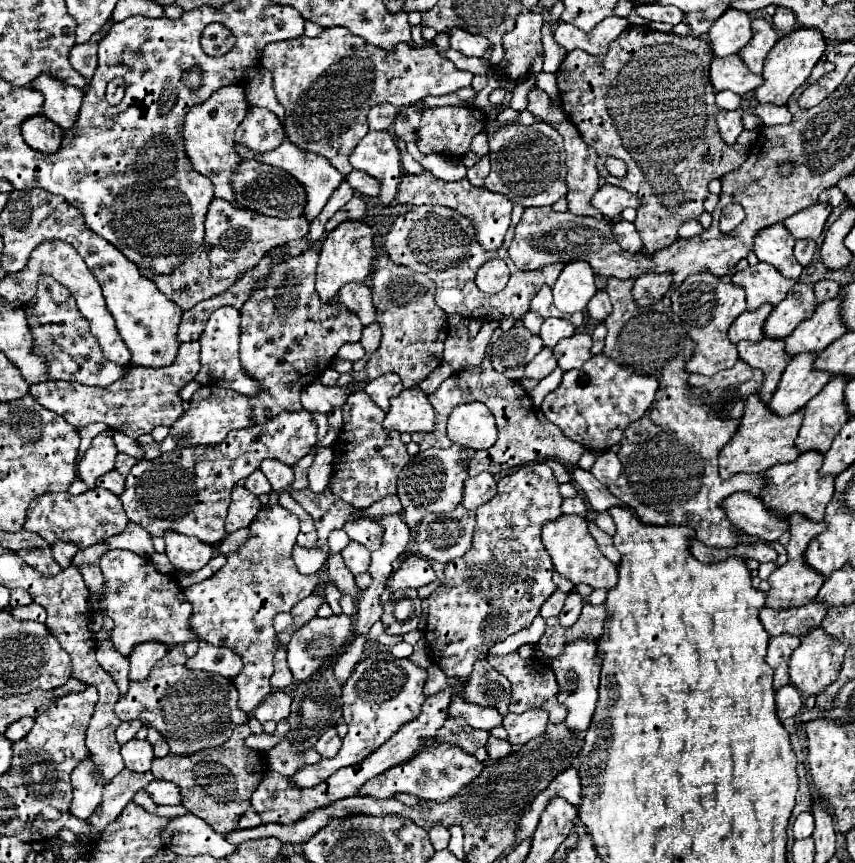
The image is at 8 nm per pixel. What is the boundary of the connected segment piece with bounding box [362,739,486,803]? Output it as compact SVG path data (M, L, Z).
M428 739L416 751L416 755L396 767L390 767L386 773L376 775L374 779L362 785L364 795L374 795L376 799L392 797L394 793L410 793L426 801L448 801L456 793L460 793L468 783L472 783L484 769L484 761L478 761L474 755L466 753L462 747L452 743L440 743L436 739Z

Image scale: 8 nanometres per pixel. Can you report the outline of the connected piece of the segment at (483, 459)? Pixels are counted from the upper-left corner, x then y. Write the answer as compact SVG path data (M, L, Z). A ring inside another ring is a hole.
M490 355L484 357L480 367L472 367L468 371L458 371L454 373L450 379L446 379L442 383L442 387L438 387L436 393L432 393L430 403L436 411L436 429L432 433L412 433L412 441L418 443L420 451L426 451L430 447L450 447L450 439L446 437L446 419L452 411L452 407L460 405L460 403L470 403L470 401L480 401L484 403L492 415L496 417L496 425L498 425L498 441L484 451L476 451L472 461L470 461L470 475L478 475L482 471L488 471L492 475L502 473L502 471L510 471L514 467L520 465L528 465L528 463L536 463L536 461L548 461L548 459L556 459L560 463L568 463L568 465L576 465L578 459L584 453L584 447L566 439L564 433L556 427L544 427L536 421L536 413L532 411L532 401L528 397L528 393L514 381L506 379L502 373L498 373L492 367Z

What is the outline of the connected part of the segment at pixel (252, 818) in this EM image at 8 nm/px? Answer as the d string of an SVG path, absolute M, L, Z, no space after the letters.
M250 807L250 811L246 811L246 815L242 815L242 819L240 819L240 829L250 829L250 827L258 827L262 821L260 821L260 817L258 817L258 813Z

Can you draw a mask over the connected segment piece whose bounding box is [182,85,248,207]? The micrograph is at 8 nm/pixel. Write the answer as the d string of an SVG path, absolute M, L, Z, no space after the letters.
M228 85L214 95L210 95L208 101L192 107L184 119L184 145L186 145L186 155L190 157L192 167L208 177L214 183L214 195L220 199L226 199L236 207L236 197L232 191L232 177L236 175L242 157L236 151L236 141L234 141L234 131L242 123L244 115L248 111L248 101L246 101L246 91L240 85Z

